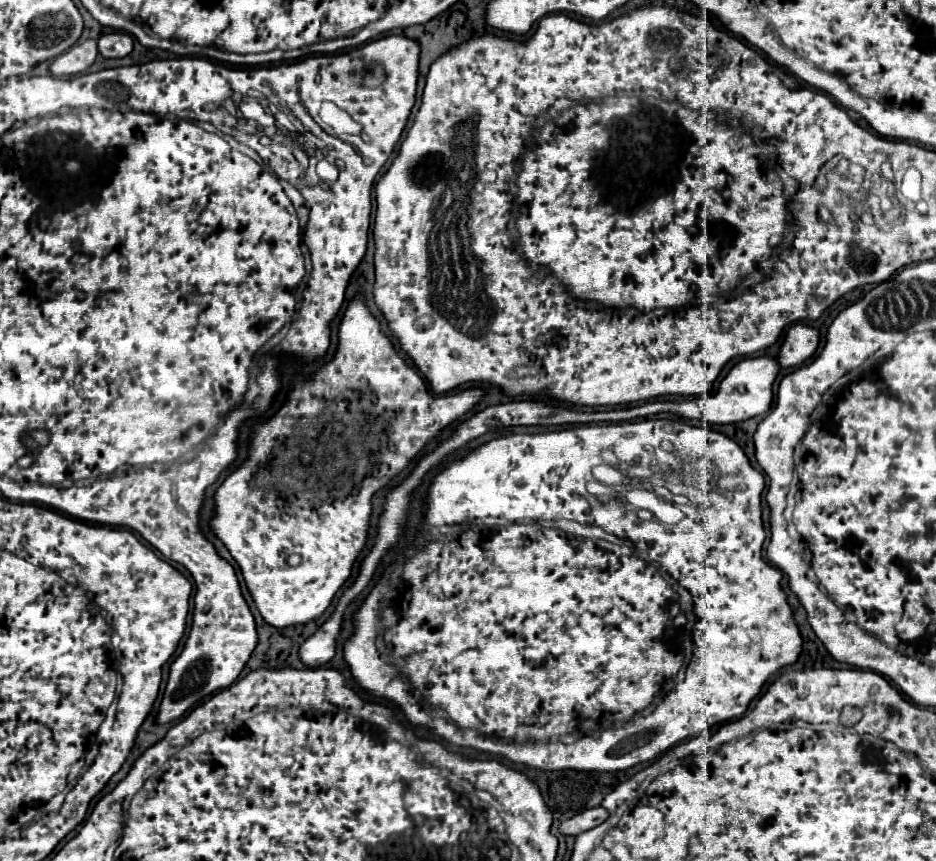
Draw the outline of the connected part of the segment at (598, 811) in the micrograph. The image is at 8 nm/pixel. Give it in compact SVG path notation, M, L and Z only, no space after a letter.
M602 806L590 808L590 810L584 810L584 812L568 818L566 822L562 822L560 832L566 836L578 836L580 832L586 832L586 830L602 824L606 818L608 818L608 812Z

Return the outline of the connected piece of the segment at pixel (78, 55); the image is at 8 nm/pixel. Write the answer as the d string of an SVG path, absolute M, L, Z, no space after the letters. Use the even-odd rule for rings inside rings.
M84 40L84 42L76 44L74 48L70 48L68 52L64 52L62 56L58 56L50 64L50 72L54 76L76 76L76 74L82 74L84 70L88 70L94 64L96 56L98 56L96 40Z

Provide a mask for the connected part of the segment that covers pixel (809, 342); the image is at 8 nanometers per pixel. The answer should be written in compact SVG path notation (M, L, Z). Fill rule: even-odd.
M796 322L788 328L784 336L784 344L778 354L778 362L782 368L794 368L804 364L816 352L820 342L820 334L816 328Z

